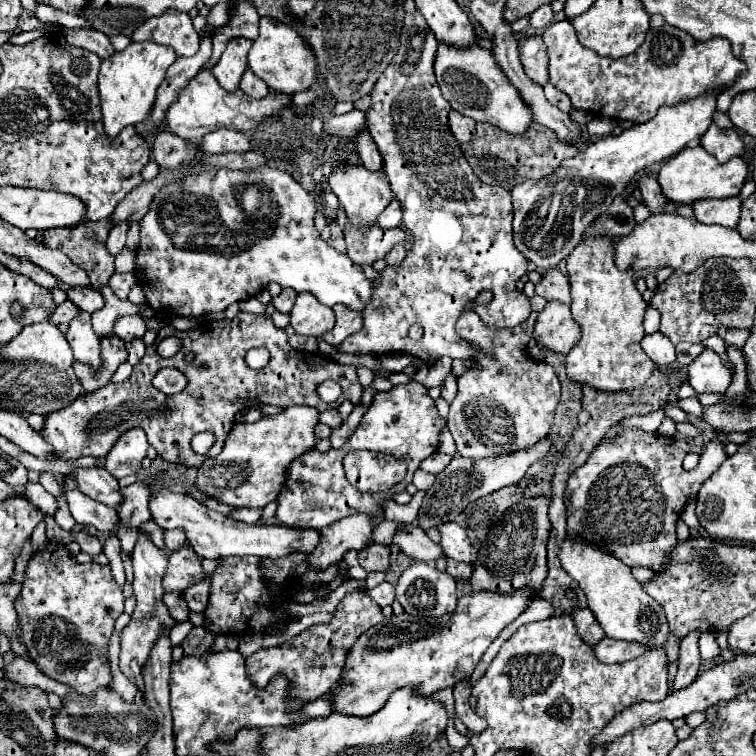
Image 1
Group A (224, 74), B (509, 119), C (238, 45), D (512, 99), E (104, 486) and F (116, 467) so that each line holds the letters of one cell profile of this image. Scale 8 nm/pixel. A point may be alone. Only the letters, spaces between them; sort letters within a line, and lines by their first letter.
A C
B D
E
F

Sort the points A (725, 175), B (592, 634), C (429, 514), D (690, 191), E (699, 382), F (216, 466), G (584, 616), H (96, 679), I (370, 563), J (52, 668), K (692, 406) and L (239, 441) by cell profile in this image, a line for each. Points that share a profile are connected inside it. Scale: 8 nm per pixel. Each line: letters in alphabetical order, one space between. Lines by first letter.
A D
B G
C
E
F L
H J
I
K

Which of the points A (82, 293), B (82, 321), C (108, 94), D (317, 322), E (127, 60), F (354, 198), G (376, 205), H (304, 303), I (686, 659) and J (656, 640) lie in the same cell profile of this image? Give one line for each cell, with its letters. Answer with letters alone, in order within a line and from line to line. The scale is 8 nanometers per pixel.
A
B
C E
D H
F G
I
J

